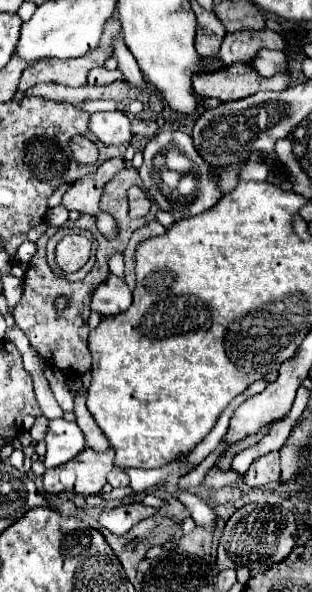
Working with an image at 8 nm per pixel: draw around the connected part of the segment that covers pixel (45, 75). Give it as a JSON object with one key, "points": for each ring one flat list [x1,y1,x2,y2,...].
{"points":[[118,18,106,20,98,48,88,52,86,56,68,58,68,60,40,60,38,64,30,64,22,72,20,92,28,90,36,84,44,84,44,82,56,82,56,84,64,84,64,86,72,86,72,88,84,86,88,72,96,66,104,66,106,58,112,56,112,42,114,42,114,36,120,36,120,32,122,32,120,28,122,26,120,26]]}

